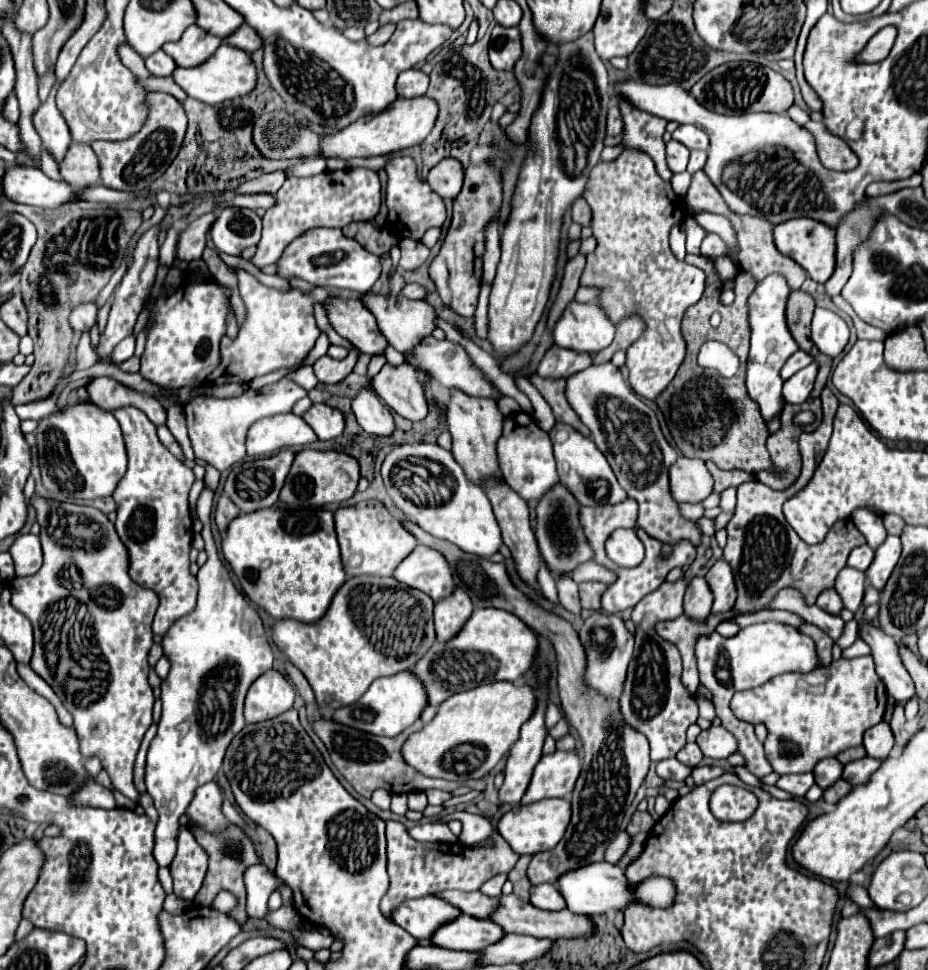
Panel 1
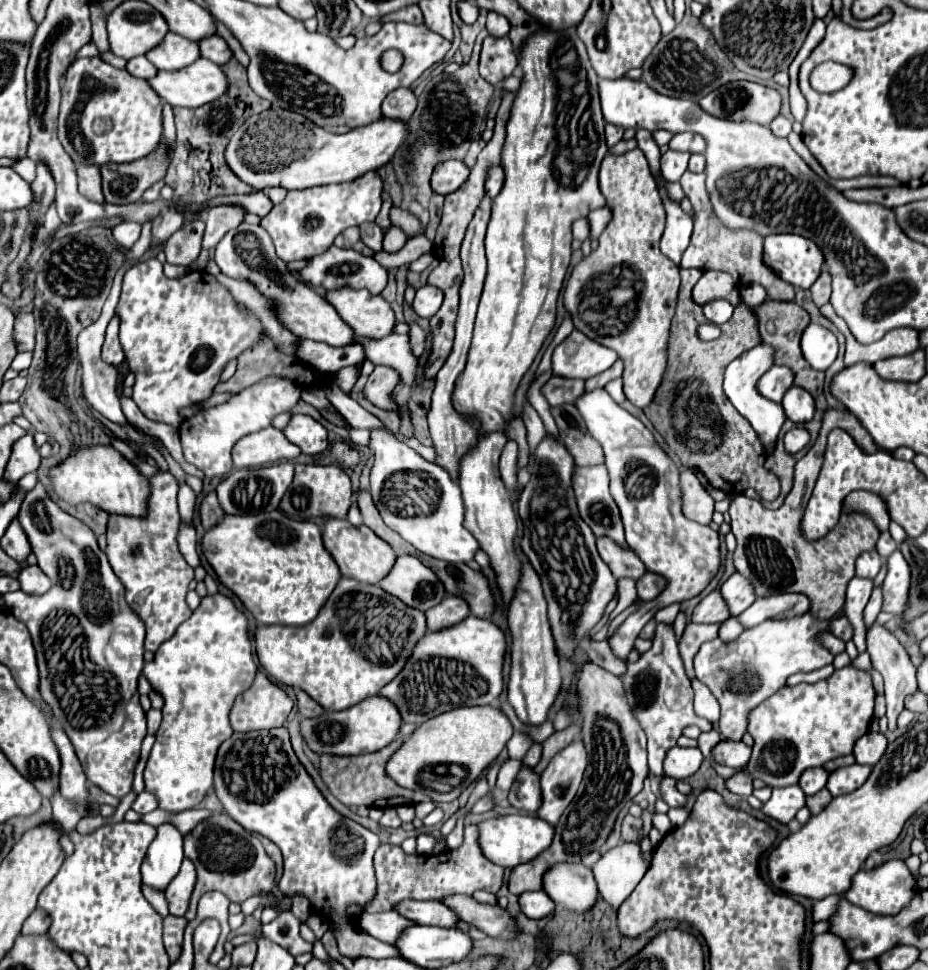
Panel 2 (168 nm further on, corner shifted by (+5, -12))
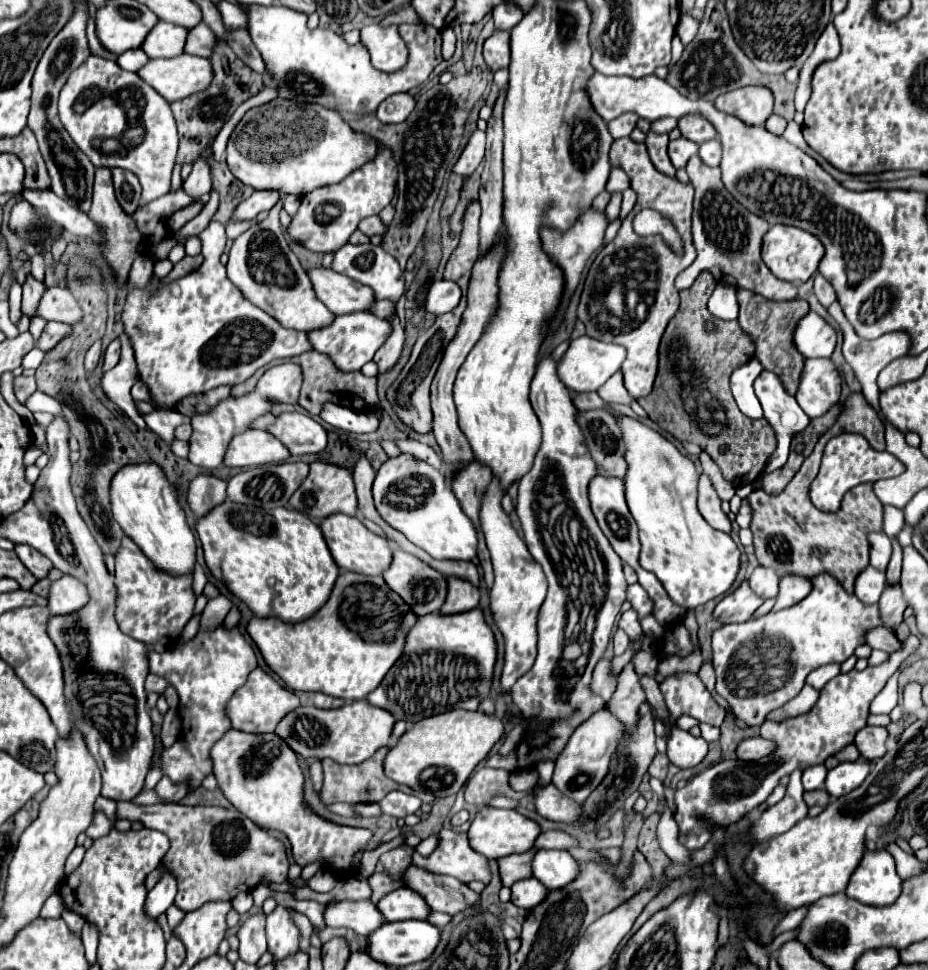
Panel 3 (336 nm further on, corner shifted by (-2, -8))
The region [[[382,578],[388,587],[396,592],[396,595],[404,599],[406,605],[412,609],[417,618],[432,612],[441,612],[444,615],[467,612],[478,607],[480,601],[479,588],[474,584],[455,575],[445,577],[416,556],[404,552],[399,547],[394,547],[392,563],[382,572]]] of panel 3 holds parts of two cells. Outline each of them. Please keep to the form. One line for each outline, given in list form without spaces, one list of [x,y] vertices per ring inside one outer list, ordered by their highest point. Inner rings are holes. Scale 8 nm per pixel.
[[[394,547],[392,563],[382,572],[382,578],[384,578],[388,587],[396,592],[396,595],[404,599],[406,605],[409,606],[409,609],[412,609],[417,618],[424,617],[432,612],[439,612],[447,596],[445,576],[399,547]]]
[[[446,576],[447,596],[439,612],[444,615],[459,614],[478,607],[479,588],[458,576]]]

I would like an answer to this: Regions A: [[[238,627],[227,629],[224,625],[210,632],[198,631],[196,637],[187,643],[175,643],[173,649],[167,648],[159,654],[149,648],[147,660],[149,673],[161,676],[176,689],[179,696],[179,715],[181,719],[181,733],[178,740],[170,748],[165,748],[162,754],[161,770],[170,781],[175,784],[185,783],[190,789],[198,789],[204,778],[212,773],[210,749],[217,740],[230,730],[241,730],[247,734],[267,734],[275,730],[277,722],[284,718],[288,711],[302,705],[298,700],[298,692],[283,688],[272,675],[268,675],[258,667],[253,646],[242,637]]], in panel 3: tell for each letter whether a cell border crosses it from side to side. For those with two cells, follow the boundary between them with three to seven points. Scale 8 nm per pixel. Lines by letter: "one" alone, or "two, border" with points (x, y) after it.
A: two, border (257, 667), (247, 676), (243, 684), (225, 704), (224, 713), (231, 727)

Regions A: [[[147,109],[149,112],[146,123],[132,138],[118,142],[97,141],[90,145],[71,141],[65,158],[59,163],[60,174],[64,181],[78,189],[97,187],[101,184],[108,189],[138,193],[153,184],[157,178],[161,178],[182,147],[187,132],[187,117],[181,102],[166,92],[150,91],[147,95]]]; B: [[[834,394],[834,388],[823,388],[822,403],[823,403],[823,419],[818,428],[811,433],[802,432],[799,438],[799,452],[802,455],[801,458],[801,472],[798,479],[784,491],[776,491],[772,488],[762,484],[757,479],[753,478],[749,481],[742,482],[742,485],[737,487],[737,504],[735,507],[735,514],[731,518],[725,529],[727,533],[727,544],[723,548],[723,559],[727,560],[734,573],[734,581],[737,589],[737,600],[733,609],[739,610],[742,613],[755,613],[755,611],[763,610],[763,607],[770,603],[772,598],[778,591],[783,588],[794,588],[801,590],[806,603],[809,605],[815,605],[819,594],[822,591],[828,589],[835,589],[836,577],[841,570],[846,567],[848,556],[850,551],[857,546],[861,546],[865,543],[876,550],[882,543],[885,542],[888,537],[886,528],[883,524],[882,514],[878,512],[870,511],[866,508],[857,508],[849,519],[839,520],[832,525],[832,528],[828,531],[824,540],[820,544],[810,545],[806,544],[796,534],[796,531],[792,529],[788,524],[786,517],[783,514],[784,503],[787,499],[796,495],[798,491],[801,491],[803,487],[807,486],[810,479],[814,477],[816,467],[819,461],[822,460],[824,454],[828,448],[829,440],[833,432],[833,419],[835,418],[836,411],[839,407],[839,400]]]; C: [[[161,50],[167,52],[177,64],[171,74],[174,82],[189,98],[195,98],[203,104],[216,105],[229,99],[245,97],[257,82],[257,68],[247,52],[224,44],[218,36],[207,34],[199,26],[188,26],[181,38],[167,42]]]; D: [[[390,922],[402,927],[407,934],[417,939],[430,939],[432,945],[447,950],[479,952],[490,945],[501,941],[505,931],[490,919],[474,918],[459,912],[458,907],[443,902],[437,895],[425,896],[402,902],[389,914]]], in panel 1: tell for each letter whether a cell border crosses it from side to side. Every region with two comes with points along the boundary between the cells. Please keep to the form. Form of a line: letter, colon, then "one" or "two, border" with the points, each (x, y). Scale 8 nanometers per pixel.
A: two, border (89, 145), (98, 160), (100, 183)
B: two, border (851, 518), (851, 521), (867, 542)
C: two, border (223, 43), (207, 60), (200, 64), (191, 67), (177, 66)
D: two, border (461, 913), (452, 920), (441, 924), (429, 938)

